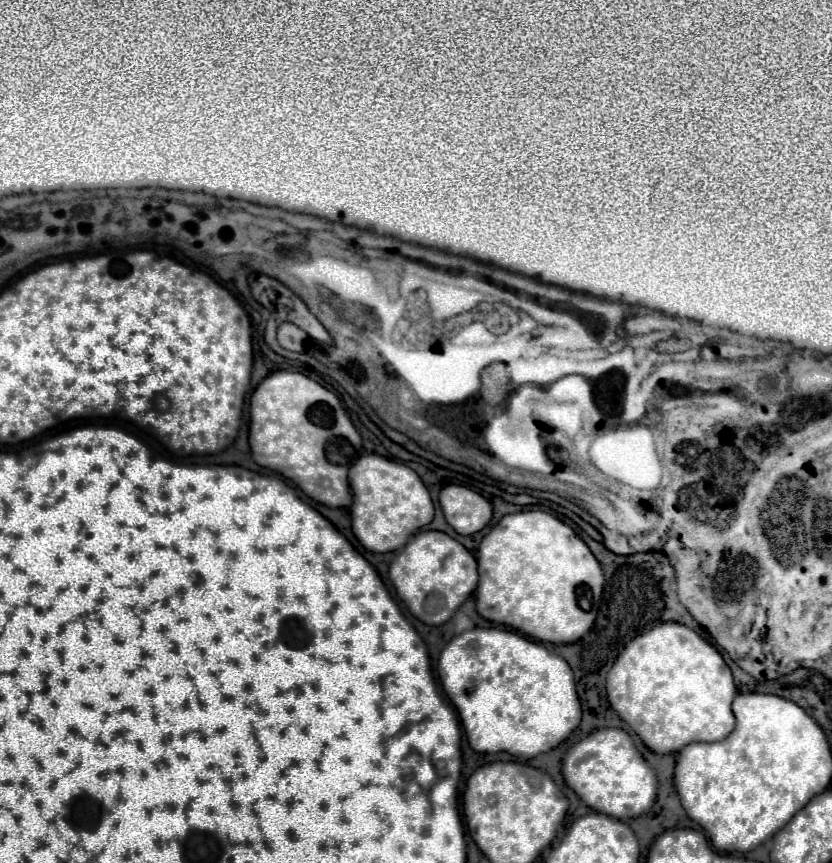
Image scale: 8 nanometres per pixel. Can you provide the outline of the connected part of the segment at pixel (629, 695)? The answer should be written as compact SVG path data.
M678 622L658 624L630 640L606 676L606 692L616 714L628 722L640 740L656 754L674 754L692 742L718 742L734 728L730 704L736 696L736 686L730 668L712 644Z

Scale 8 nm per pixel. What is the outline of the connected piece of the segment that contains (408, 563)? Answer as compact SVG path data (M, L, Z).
M424 530L410 538L390 564L390 580L406 608L424 624L440 626L476 590L476 558L444 532Z

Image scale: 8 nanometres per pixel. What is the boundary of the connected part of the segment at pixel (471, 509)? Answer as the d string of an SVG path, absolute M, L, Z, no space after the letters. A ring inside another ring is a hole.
M444 486L438 500L446 522L458 534L476 534L492 518L490 502L466 486Z

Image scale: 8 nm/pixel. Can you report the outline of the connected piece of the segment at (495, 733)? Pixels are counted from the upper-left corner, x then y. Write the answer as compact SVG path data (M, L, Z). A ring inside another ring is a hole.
M474 628L452 638L440 654L438 676L444 692L456 706L466 738L476 752L508 752L520 760L530 760L564 742L578 728L582 718L576 682L568 662L550 652L542 642L534 642L512 630Z

